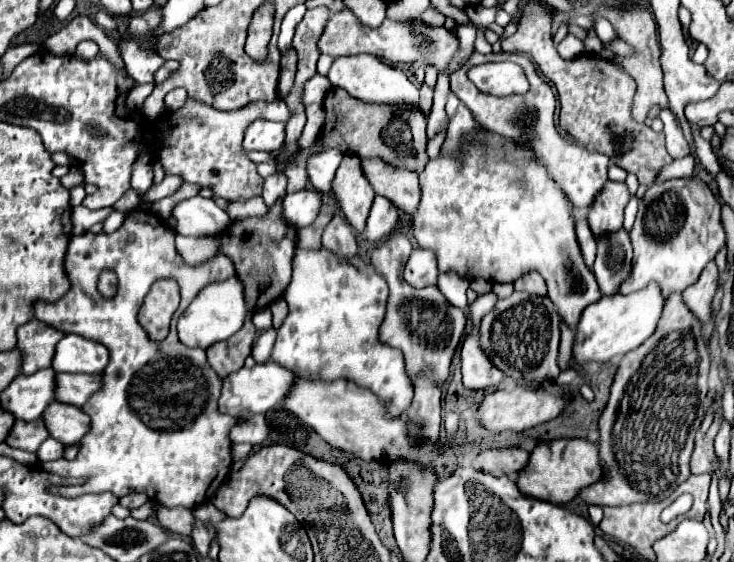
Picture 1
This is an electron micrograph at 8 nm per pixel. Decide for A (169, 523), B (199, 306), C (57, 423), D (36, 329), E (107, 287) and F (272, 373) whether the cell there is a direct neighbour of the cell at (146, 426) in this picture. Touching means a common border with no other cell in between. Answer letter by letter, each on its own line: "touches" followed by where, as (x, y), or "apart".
A: touches (176, 506)
B: touches (187, 306)
C: touches (89, 424)
D: touches (51, 324)
E: touches (116, 285)
F: touches (218, 405)

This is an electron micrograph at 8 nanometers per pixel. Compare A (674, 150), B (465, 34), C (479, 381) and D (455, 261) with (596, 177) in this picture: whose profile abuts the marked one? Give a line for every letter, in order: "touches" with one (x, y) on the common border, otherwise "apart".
A: apart
B: touches (462, 61)
C: apart
D: touches (535, 159)

